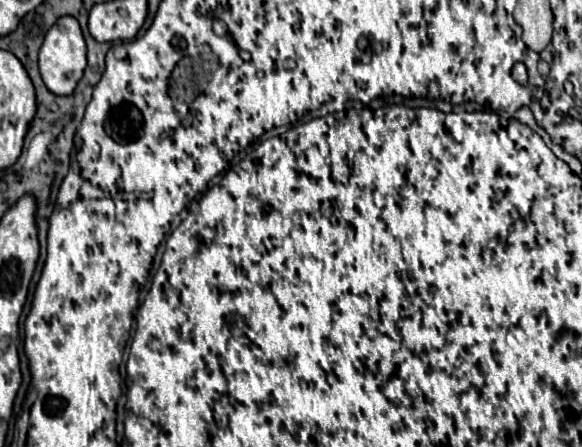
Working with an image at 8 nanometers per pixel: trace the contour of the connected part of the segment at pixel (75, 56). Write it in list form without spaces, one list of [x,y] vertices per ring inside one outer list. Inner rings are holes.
[[[64,15],[44,37],[44,45],[40,49],[40,75],[46,87],[56,95],[70,95],[80,81],[86,67],[86,43],[82,37],[82,29],[76,17]]]

